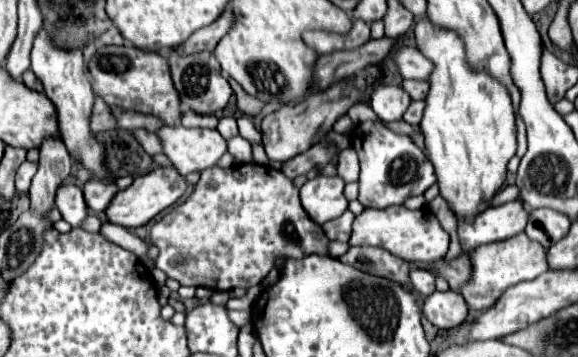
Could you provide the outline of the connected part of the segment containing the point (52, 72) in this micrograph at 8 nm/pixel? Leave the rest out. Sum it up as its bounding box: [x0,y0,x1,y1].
[30,28,108,178]

